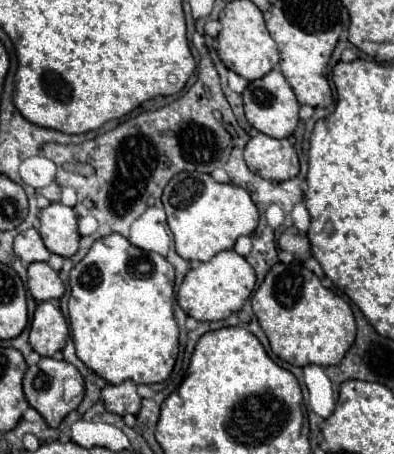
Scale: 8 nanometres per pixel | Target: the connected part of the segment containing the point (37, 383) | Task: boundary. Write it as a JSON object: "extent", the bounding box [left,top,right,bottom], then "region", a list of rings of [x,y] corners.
{"extent":[23,358,84,428],"region":[[[41,358],[35,366],[27,368],[23,378],[23,392],[27,396],[27,402],[43,416],[51,428],[57,428],[61,420],[80,405],[84,389],[84,379],[79,370],[73,364],[55,358]]]}

